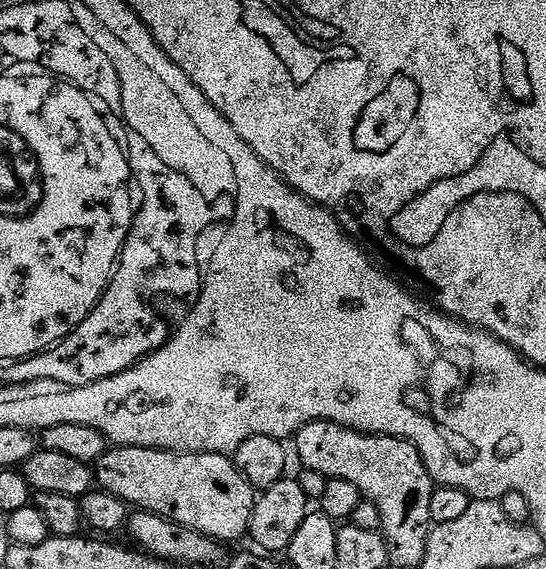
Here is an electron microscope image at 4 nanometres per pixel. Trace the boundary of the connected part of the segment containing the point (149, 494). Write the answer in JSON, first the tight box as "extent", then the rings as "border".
{"extent":[94,445,258,541],"border":[[[116,445],[105,451],[103,455],[95,460],[94,479],[103,490],[109,491],[111,495],[117,495],[133,508],[142,511],[153,511],[162,517],[166,517],[170,521],[181,523],[183,527],[189,527],[190,530],[202,533],[206,537],[217,541],[225,541],[224,539],[240,539],[243,535],[245,538],[245,536],[249,534],[252,526],[252,514],[256,508],[256,500],[258,498],[257,488],[252,487],[250,481],[246,481],[246,477],[236,467],[235,462],[223,453],[218,455],[210,455],[207,453],[181,453],[179,451],[160,451],[156,447],[125,447],[123,445]]]}

